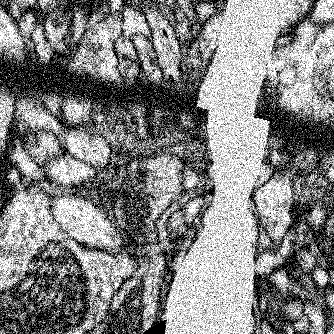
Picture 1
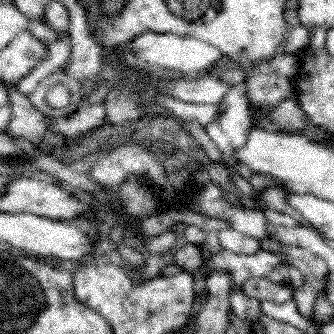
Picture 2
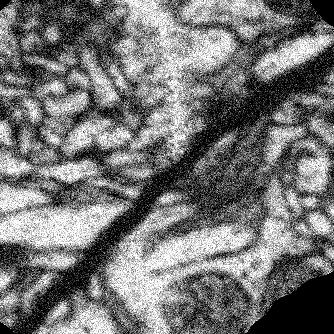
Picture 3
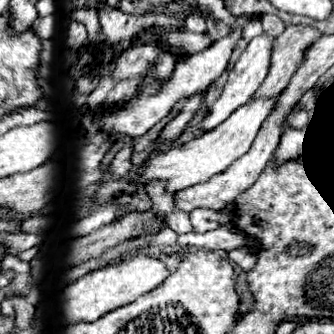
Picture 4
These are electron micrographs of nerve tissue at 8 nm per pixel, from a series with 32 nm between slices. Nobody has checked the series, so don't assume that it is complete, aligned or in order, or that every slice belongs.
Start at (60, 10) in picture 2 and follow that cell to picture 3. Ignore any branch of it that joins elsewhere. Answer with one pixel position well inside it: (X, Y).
(319, 222)

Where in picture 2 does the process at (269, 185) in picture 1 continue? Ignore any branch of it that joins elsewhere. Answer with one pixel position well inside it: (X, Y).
(25, 122)

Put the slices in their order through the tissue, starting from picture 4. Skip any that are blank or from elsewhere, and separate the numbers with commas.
4, 3, 2, 1

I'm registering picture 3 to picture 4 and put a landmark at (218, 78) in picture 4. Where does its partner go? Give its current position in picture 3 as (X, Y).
(23, 176)

